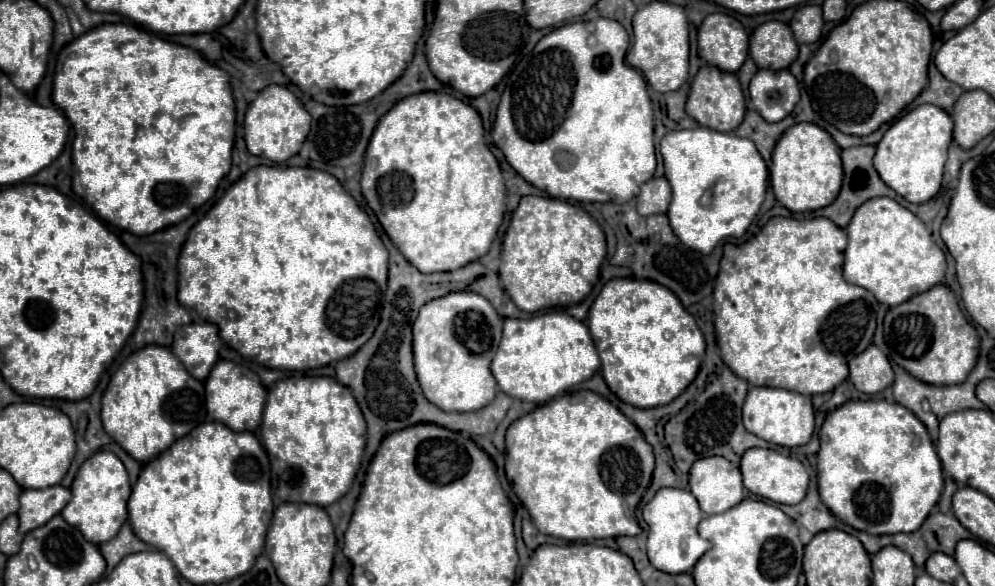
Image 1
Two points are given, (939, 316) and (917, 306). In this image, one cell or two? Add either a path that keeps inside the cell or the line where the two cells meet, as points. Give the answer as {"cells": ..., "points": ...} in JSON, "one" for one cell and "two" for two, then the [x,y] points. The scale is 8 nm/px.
{"cells":"one","points":[[928,309]]}

